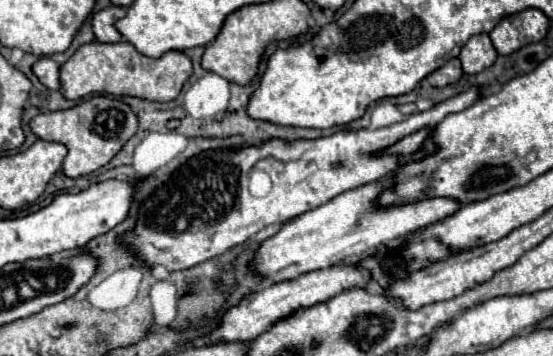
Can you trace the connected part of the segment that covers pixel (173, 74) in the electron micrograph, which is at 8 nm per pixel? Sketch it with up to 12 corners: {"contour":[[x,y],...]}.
{"contour":[[127,41],[81,45],[59,69],[65,99],[173,101],[193,67]]}

